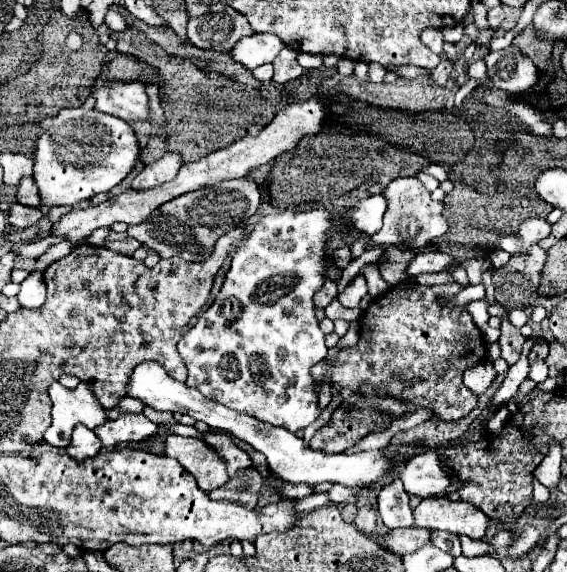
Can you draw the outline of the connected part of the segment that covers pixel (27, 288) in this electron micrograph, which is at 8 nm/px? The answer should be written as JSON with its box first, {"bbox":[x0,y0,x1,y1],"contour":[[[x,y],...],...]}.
{"bbox":[18,271,46,309],"contour":[[[34,271],[30,273],[22,283],[20,283],[20,293],[18,293],[18,301],[22,307],[26,309],[36,309],[44,303],[46,299],[46,285],[42,281],[42,273]]]}

